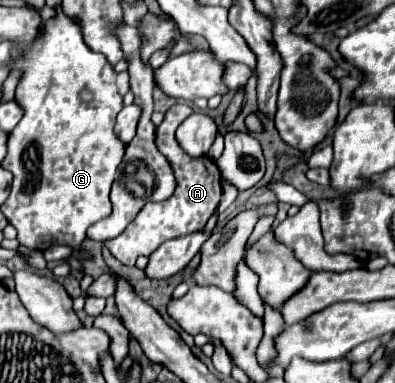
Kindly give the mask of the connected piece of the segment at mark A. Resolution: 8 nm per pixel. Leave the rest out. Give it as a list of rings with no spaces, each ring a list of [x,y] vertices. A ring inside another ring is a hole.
[[[173,105],[167,113],[163,123],[157,127],[157,147],[159,151],[169,159],[175,177],[177,177],[177,189],[175,193],[161,203],[149,203],[145,205],[145,209],[141,209],[141,213],[137,215],[137,219],[133,221],[133,225],[129,225],[129,229],[115,237],[109,239],[105,245],[109,247],[109,251],[127,267],[135,265],[135,259],[139,255],[149,257],[161,243],[181,237],[185,233],[195,233],[197,229],[203,229],[209,221],[209,217],[215,213],[219,199],[221,199],[221,173],[217,169],[217,165],[209,159],[209,157],[199,157],[193,159],[189,157],[177,143],[175,139],[175,131],[177,127],[193,113],[193,109],[189,105]]]

